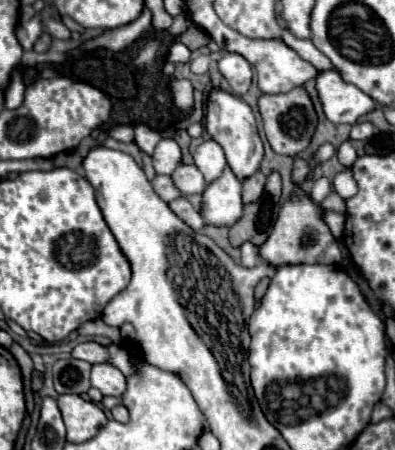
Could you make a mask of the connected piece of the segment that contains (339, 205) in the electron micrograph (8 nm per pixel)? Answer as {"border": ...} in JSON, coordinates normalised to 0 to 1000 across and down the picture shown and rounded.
{"border":[[[841,422],[825,440],[820,440],[820,449],[815,449],[815,458],[825,462],[825,467],[846,467],[846,471],[871,471],[876,467],[876,453],[871,453],[871,444]]]}

